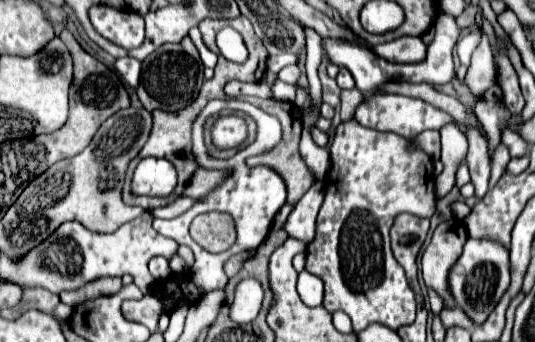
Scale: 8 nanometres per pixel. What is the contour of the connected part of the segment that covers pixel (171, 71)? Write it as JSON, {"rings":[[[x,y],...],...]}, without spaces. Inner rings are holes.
{"rings":[[[185,36],[179,44],[163,44],[159,46],[151,56],[143,60],[141,70],[141,82],[137,86],[137,96],[149,112],[159,108],[165,112],[175,112],[177,108],[183,108],[195,100],[199,94],[199,88],[203,84],[203,62],[199,58],[199,52],[189,36]]]}

